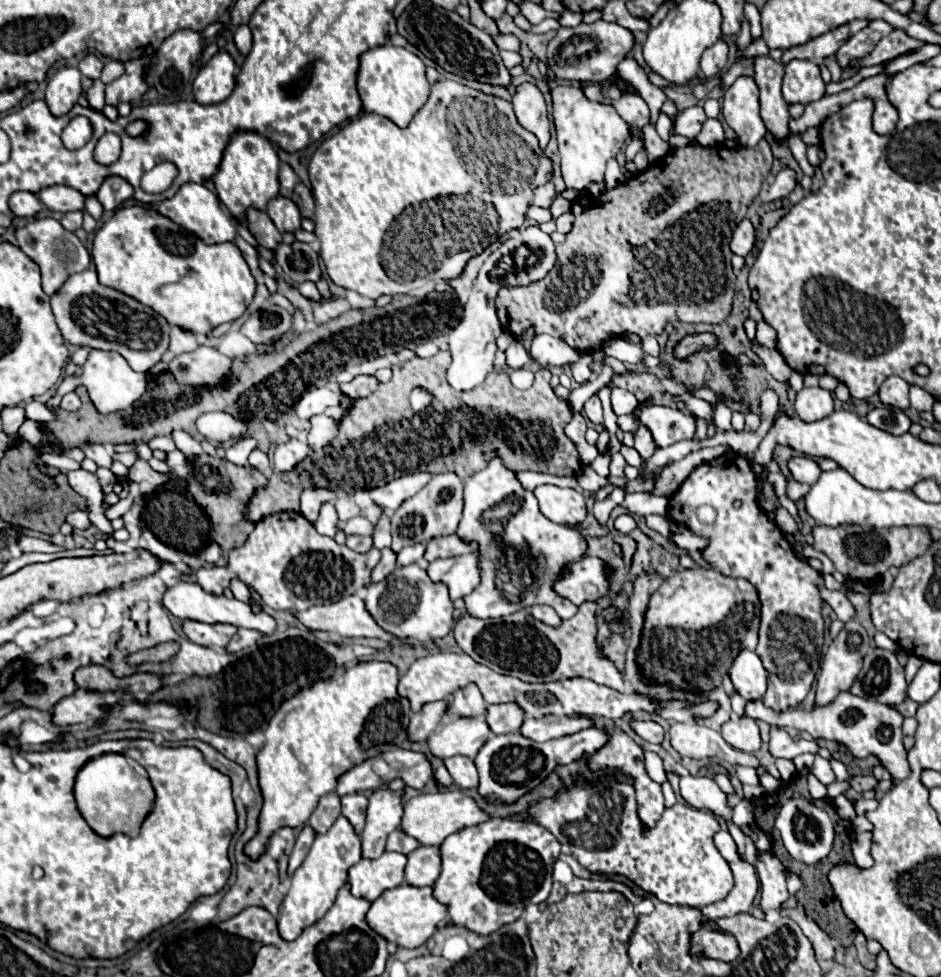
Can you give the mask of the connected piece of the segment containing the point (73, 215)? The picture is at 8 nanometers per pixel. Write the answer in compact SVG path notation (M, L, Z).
M84 210L68 212L68 214L64 214L64 216L62 216L62 220L60 220L60 222L66 230L74 232L76 228L80 228L80 226L82 226L82 214L84 214Z

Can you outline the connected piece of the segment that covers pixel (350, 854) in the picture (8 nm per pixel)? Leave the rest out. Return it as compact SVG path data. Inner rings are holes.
M340 816L328 828L326 834L316 836L306 860L292 876L292 886L290 886L290 890L282 902L282 910L278 914L278 928L280 928L280 936L284 940L294 940L302 932L302 928L314 924L316 920L320 920L326 914L326 910L334 904L336 892L348 880L350 866L354 866L360 858L362 858L360 836L354 832L352 824L344 816Z

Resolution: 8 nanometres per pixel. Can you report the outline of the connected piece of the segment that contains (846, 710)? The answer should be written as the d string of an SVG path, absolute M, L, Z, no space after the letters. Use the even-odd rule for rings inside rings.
M840 692L840 696L832 702L826 704L824 708L816 708L812 706L810 710L788 710L788 712L772 712L772 708L764 706L762 700L750 700L746 702L746 710L744 714L748 718L754 720L762 720L770 726L792 726L798 730L806 730L812 738L826 738L826 740L836 740L846 744L848 749L856 758L866 758L868 754L874 754L880 758L882 766L890 770L892 778L904 780L910 776L908 770L908 762L906 762L906 750L902 746L902 732L886 732L886 730L902 730L902 716L898 710L880 704L880 702L872 702L866 698L858 698L850 692ZM894 736L894 738L892 738Z

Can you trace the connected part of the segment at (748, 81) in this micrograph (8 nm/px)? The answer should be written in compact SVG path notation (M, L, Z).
M740 76L740 80L728 88L722 100L722 114L738 134L742 146L756 146L766 134L766 126L760 120L758 88L752 76Z

